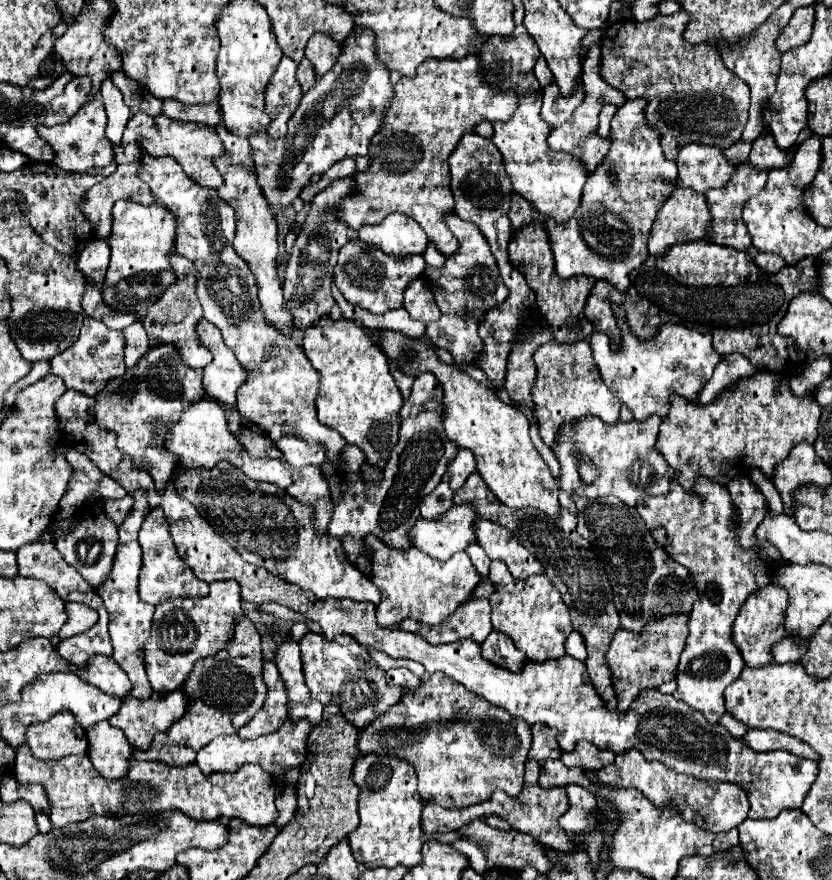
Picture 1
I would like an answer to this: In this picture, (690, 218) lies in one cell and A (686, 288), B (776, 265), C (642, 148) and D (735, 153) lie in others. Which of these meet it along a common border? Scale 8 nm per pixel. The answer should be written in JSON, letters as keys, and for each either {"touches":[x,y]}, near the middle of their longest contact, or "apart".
{"A":{"touches":[680,243]},"B":"apart","C":{"touches":[653,222]},"D":"apart"}

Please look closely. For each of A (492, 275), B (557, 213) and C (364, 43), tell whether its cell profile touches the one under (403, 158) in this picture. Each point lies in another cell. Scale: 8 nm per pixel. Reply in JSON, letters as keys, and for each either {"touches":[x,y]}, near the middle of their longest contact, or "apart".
{"A":{"touches":[452,232]},"B":{"touches":[498,89]},"C":{"touches":[383,122]}}

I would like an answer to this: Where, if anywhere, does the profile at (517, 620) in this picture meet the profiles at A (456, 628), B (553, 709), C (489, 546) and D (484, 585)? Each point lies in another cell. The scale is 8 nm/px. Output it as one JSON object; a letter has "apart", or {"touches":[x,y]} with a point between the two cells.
{"A":{"touches":[490,614]},"B":{"touches":[546,659]},"C":{"touches":[511,572]},"D":{"touches":[492,586]}}

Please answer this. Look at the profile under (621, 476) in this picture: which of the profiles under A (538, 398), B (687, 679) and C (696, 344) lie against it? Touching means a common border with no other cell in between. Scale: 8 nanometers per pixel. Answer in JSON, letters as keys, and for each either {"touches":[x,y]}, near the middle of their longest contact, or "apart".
{"A":{"touches":[583,418]},"B":{"touches":[657,495]},"C":{"touches":[648,417]}}

